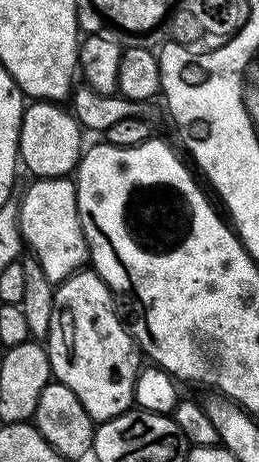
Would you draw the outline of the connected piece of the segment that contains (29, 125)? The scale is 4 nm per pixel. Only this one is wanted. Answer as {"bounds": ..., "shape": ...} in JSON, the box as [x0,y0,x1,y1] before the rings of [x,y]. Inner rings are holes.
{"bounds":[19,100,83,178],"shape":[[[33,100],[25,107],[25,115],[21,118],[19,132],[19,162],[38,178],[64,178],[72,175],[81,163],[83,145],[81,146],[83,128],[77,122],[72,109],[55,102]]]}

